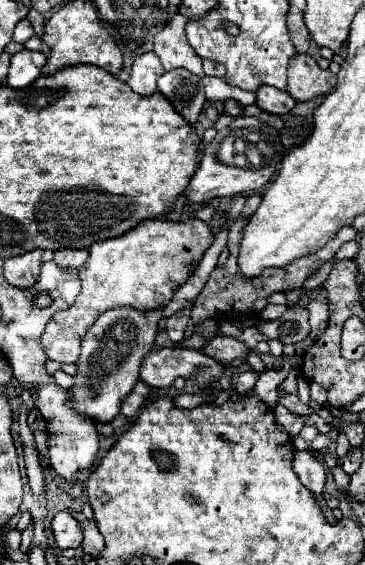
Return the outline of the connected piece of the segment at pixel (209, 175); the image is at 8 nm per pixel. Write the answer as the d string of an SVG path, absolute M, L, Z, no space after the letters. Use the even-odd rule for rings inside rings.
M208 149L208 153L202 153L200 167L186 189L186 197L194 203L206 203L214 197L258 191L272 179L274 171L276 167L242 169L236 165L224 165L218 161L216 149Z

